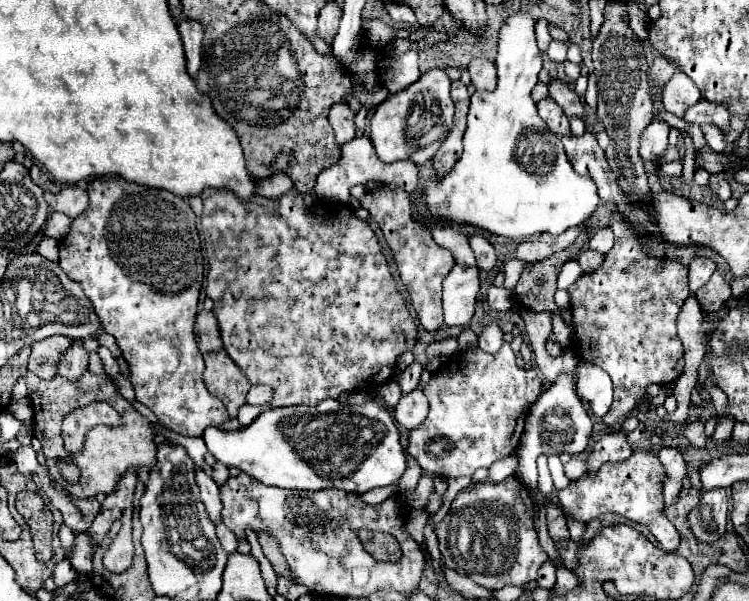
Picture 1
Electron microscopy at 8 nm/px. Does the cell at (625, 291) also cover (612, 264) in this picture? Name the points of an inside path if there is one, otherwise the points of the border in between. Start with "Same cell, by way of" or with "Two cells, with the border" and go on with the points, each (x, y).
Same cell, by way of (614, 279)

